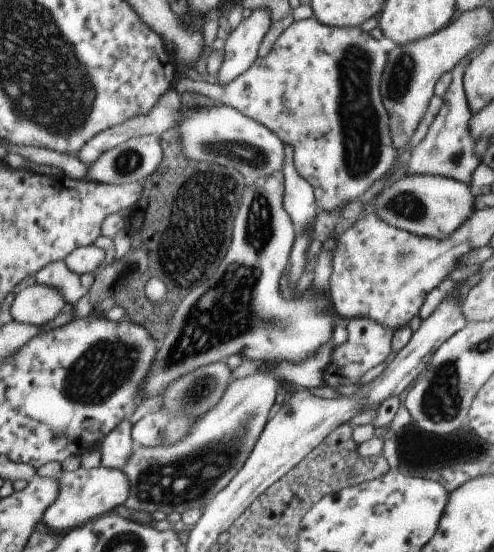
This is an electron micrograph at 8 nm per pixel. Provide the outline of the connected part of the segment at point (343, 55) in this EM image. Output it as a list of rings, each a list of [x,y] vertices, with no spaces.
[[[315,17],[308,18],[307,20],[300,20],[299,22],[293,22],[293,24],[278,38],[274,48],[267,56],[262,59],[257,59],[253,66],[250,66],[246,73],[242,74],[239,78],[236,78],[234,82],[222,86],[222,84],[211,84],[206,82],[203,78],[198,80],[180,79],[175,84],[176,92],[178,96],[182,96],[184,92],[197,93],[202,96],[207,96],[215,101],[216,104],[224,104],[230,106],[239,112],[242,112],[245,116],[260,122],[263,126],[266,126],[273,134],[276,134],[278,138],[284,142],[284,144],[290,144],[294,149],[294,167],[298,174],[312,186],[317,206],[320,210],[331,212],[337,208],[344,210],[347,204],[352,201],[357,201],[361,196],[368,191],[374,182],[382,179],[390,168],[393,166],[394,159],[397,158],[401,152],[396,150],[392,146],[392,136],[389,128],[389,115],[382,103],[380,94],[380,80],[382,72],[386,69],[386,58],[388,58],[387,50],[382,47],[382,42],[374,40],[370,33],[364,32],[360,27],[358,28],[344,28],[344,27],[332,27],[321,24]]]

